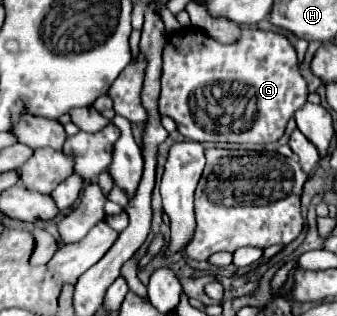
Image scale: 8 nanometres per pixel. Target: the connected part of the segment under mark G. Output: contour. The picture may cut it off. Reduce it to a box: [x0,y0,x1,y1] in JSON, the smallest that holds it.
[157,26,307,145]

